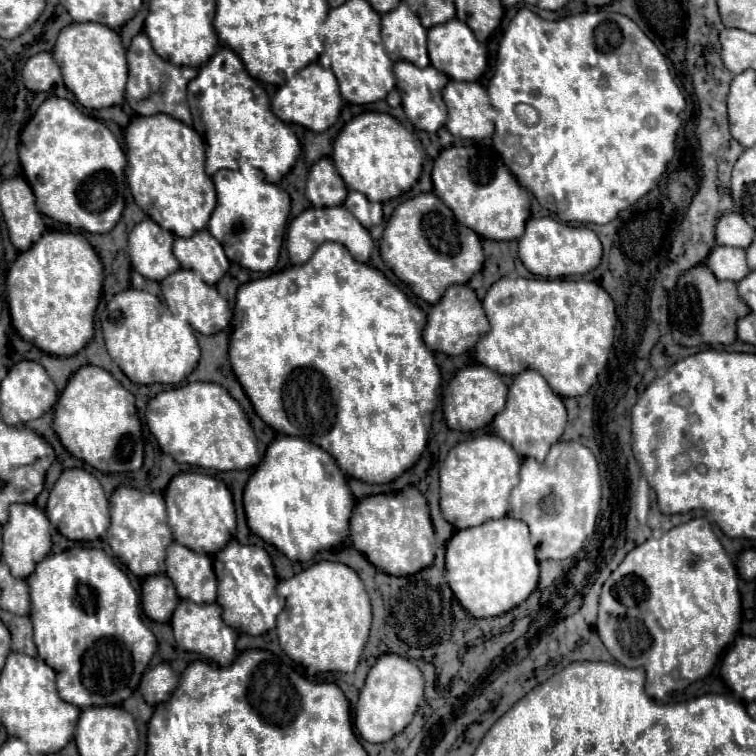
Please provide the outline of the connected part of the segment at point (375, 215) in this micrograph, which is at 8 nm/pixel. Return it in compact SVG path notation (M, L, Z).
M350 191L344 205L346 205L346 209L350 209L350 213L354 213L354 217L358 217L358 221L362 221L362 225L366 225L366 229L383 221L382 204L368 201L358 191Z

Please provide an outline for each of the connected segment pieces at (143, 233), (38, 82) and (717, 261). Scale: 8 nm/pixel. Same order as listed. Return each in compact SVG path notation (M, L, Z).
M152 219L140 221L128 237L128 253L132 267L152 281L162 281L178 271L178 259L172 255L174 235L164 231Z
M38 53L30 57L22 69L22 81L28 91L48 91L60 81L60 69L52 53Z
M724 245L712 249L706 267L720 281L734 281L734 283L738 283L742 277L750 273L746 263L746 251L738 247L724 247Z

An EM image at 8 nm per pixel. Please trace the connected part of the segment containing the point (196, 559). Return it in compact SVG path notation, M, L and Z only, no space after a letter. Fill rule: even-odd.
M172 543L166 551L166 575L174 581L178 595L198 605L216 601L216 575L208 555Z

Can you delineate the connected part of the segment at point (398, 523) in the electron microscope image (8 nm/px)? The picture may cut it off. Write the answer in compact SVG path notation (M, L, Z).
M406 487L400 493L370 495L362 499L350 519L350 537L354 547L382 573L406 577L426 569L434 561L436 535L430 521L424 495L416 487Z

